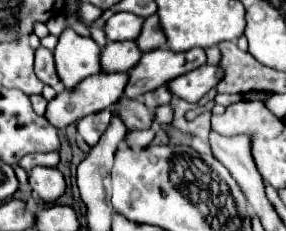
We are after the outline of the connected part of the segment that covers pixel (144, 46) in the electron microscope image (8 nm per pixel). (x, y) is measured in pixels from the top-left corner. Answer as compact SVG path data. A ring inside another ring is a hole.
M148 16L144 20L144 26L142 26L142 32L140 36L136 38L136 46L142 50L142 52L150 52L150 50L156 50L156 48L166 48L166 40L162 36L162 30L160 30L160 24L158 24L158 16Z

